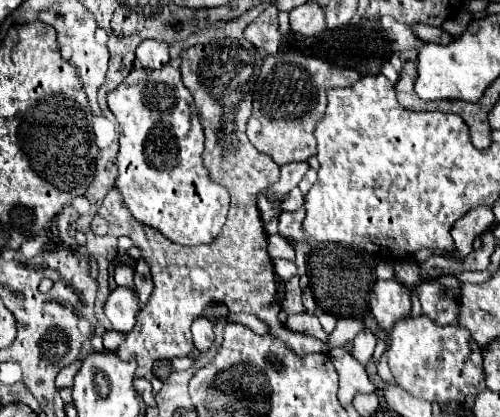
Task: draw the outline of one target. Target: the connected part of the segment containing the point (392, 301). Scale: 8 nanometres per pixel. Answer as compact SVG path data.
M376 280L370 292L370 310L384 330L390 330L396 320L410 314L412 288L398 280Z

